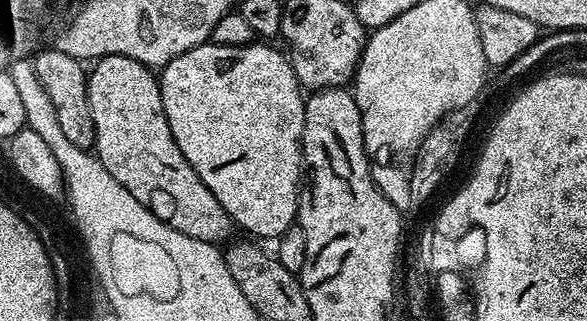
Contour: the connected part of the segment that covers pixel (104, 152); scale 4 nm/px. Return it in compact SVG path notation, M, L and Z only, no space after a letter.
M101 56L91 65L88 72L88 97L90 98L90 114L94 114L94 130L96 131L95 155L99 156L102 166L146 206L162 222L166 222L174 230L182 234L190 234L190 238L198 238L202 242L210 242L217 246L234 232L232 220L226 210L210 194L210 190L198 178L198 174L186 162L182 150L172 137L170 122L166 118L166 110L162 106L160 81L157 73L148 65L138 62L129 56Z

